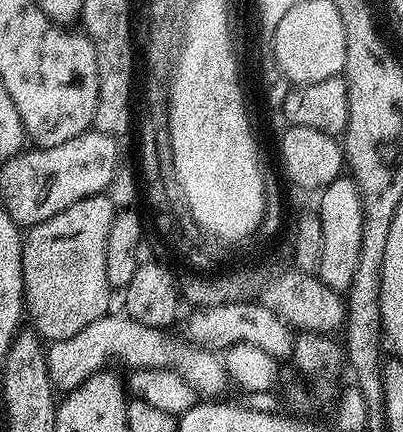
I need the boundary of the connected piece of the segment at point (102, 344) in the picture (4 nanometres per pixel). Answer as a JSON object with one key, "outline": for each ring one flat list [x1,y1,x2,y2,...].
{"outline":[[109,313,98,321,90,321,86,329,74,333,74,337,57,343,48,343,46,347,46,369,57,392,67,393,78,389,82,381,89,379,94,372,105,370,107,359,117,359,125,363,128,369,137,367,168,367,178,373,196,390,200,397,220,397,230,387,228,371,224,360,215,350,195,346,188,341,179,343,168,339,169,332,159,327,138,325,138,321,123,314]]}

